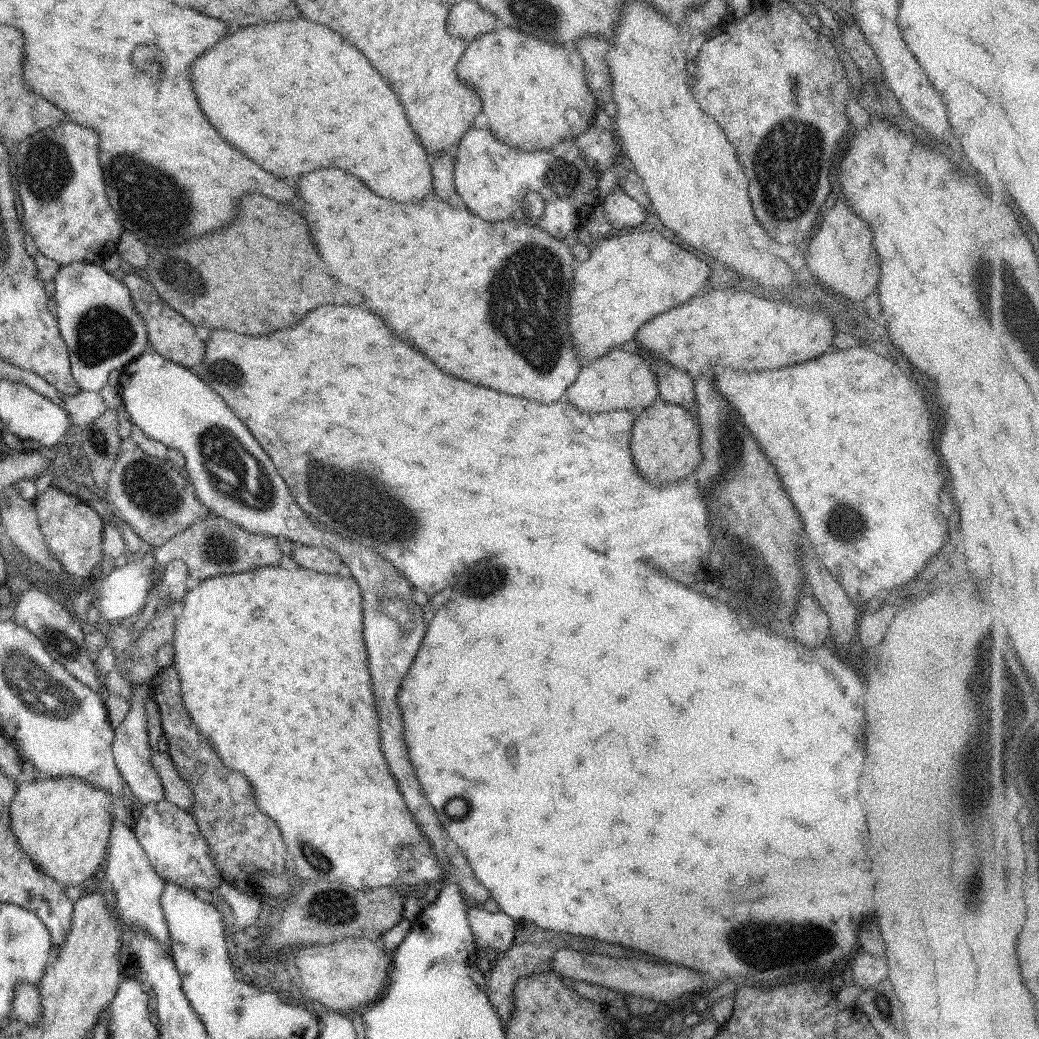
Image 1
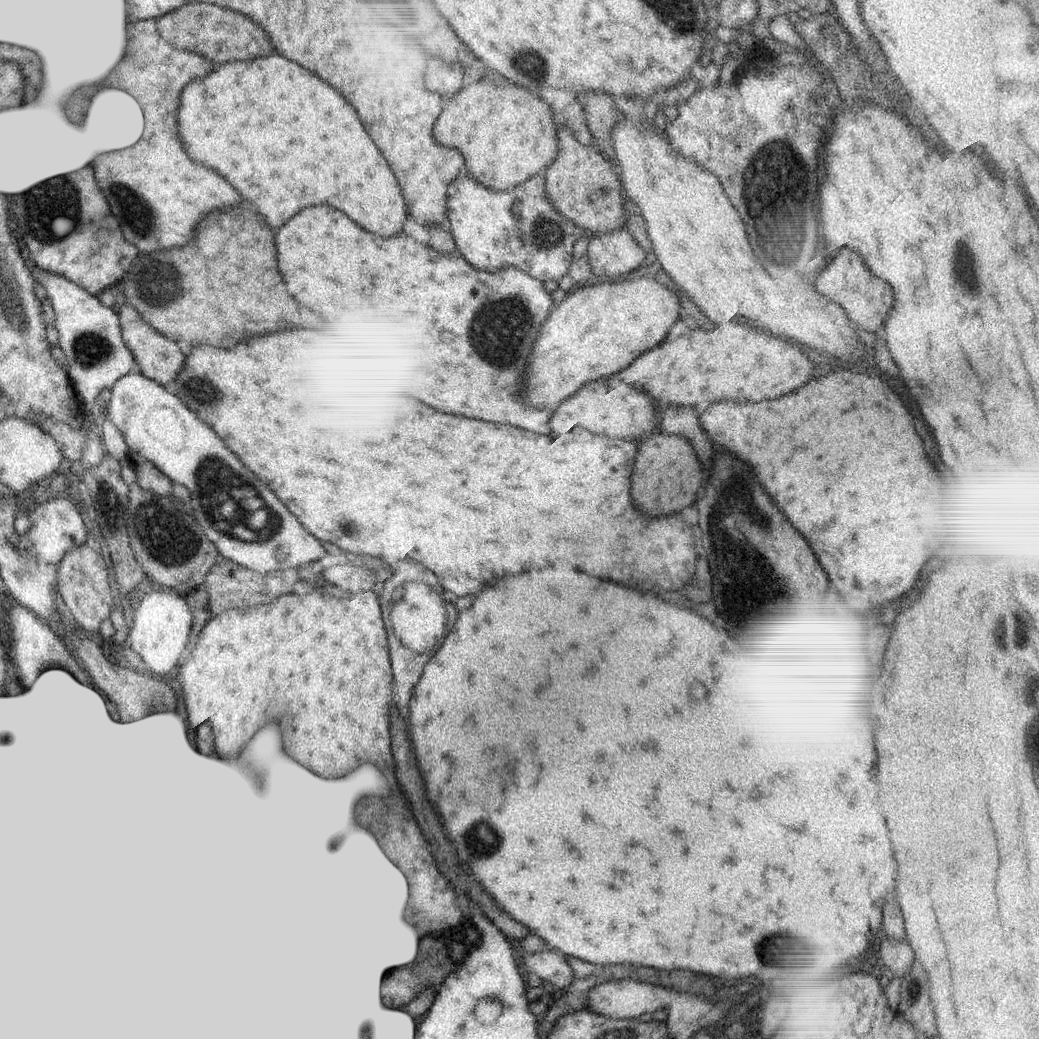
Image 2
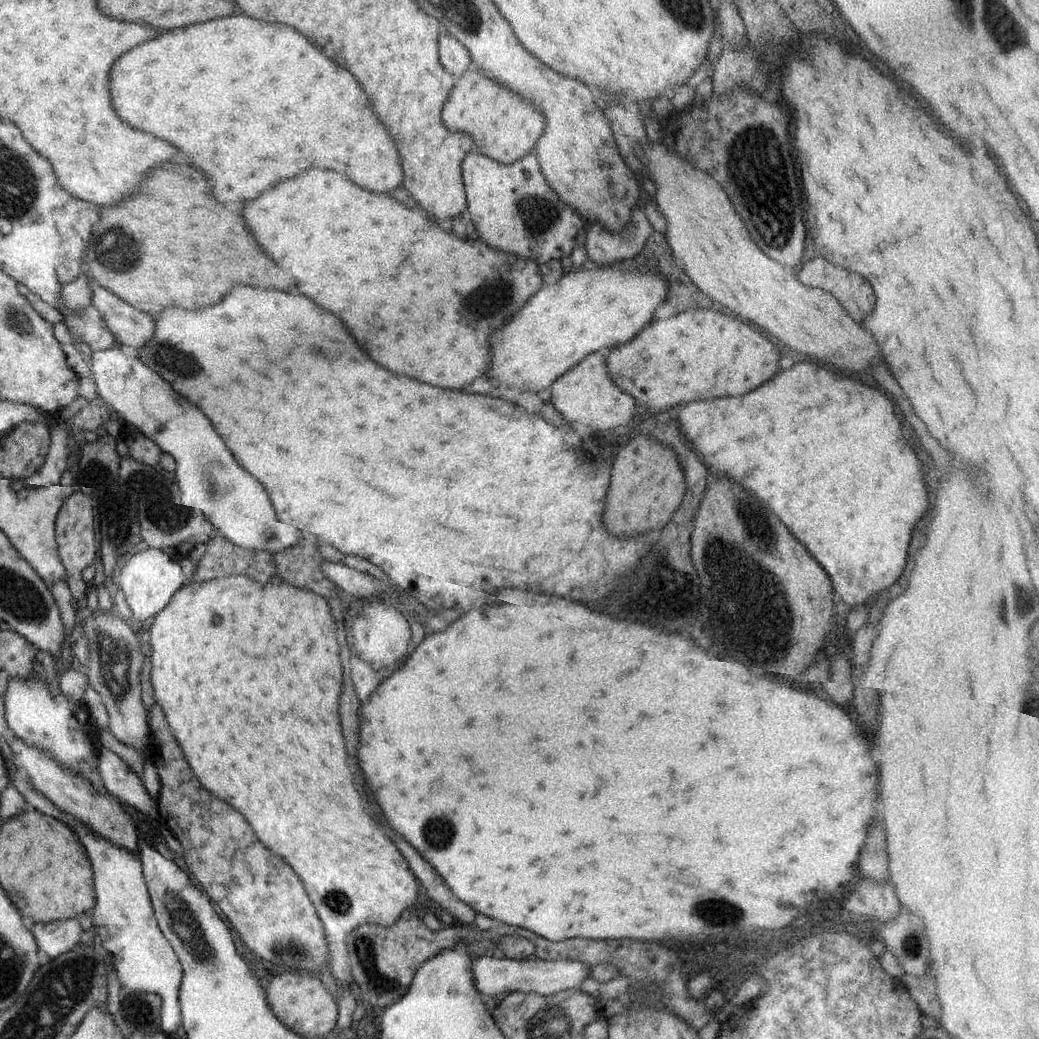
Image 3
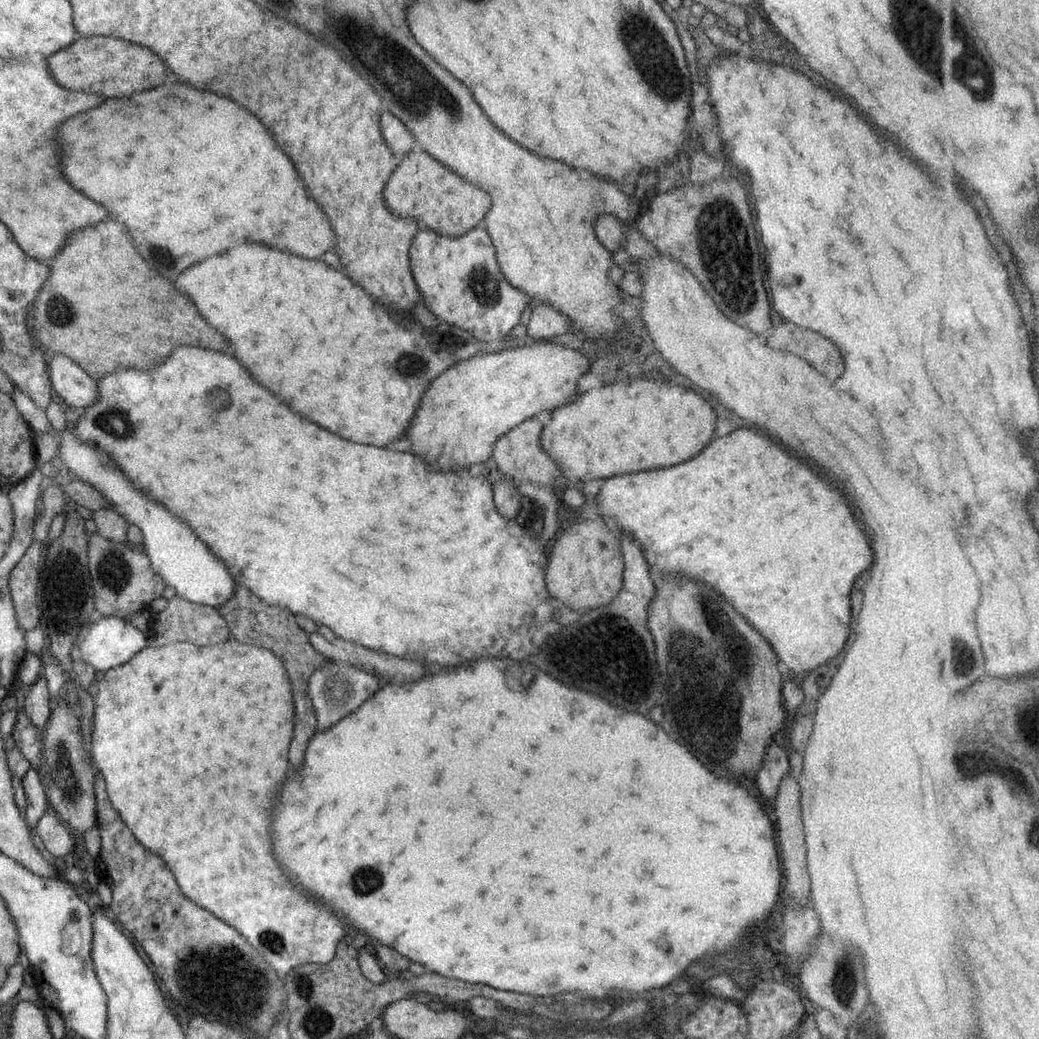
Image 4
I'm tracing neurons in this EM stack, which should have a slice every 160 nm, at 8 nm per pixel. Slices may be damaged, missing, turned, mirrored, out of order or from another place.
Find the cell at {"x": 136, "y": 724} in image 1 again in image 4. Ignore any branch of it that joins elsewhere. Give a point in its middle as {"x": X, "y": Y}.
{"x": 59, "y": 840}

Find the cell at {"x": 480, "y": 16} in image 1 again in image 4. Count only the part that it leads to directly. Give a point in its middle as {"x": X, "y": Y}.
{"x": 400, "y": 140}

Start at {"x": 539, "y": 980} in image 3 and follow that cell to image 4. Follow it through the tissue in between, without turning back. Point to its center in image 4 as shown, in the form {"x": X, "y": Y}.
{"x": 415, "y": 1025}

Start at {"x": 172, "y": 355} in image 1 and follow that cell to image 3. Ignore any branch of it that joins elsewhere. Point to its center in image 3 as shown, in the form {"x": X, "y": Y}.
{"x": 132, "y": 327}

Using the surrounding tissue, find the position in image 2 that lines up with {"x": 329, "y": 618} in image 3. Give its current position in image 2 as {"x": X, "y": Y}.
{"x": 368, "y": 613}

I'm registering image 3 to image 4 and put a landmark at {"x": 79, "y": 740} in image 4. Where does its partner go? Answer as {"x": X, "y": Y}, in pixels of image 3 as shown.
{"x": 126, "y": 679}

